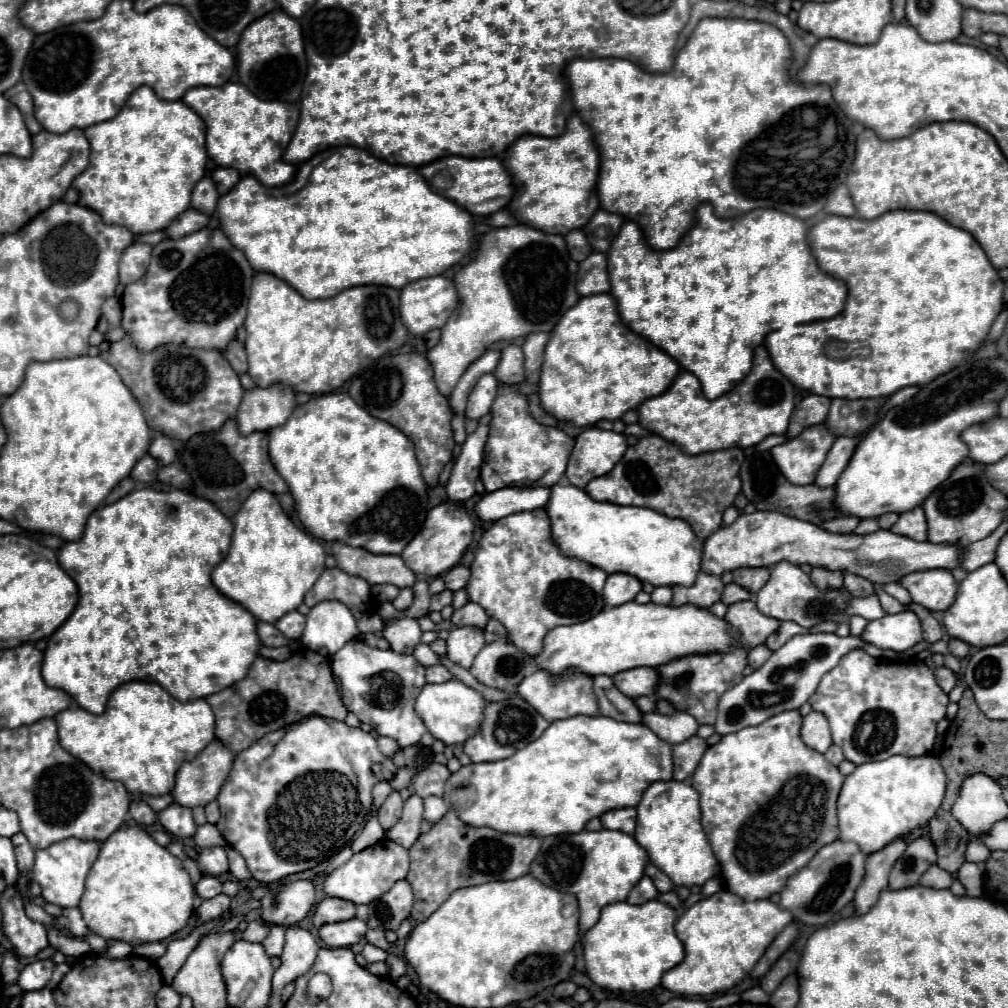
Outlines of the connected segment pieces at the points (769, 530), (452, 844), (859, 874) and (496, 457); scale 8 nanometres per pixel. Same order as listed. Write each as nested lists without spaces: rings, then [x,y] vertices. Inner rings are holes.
[[[754,512],[742,514],[730,526],[720,526],[710,538],[704,542],[702,554],[702,572],[706,574],[724,574],[736,568],[768,568],[782,560],[792,564],[808,564],[814,568],[852,572],[862,576],[874,584],[898,582],[904,574],[932,568],[954,568],[954,560],[958,560],[958,552],[962,548],[948,544],[930,544],[916,542],[906,536],[898,536],[890,530],[878,530],[874,534],[834,534],[816,524],[790,518],[780,512]]]
[[[448,812],[428,834],[422,834],[410,848],[410,872],[406,880],[414,890],[412,918],[424,922],[454,892],[494,880],[516,880],[528,874],[528,866],[538,854],[540,838],[502,834],[492,828],[470,828],[454,812]]]
[[[836,840],[832,844],[826,844],[808,862],[808,866],[798,870],[786,882],[784,890],[780,892],[778,906],[788,910],[798,924],[826,926],[834,918],[836,912],[840,912],[848,902],[854,900],[854,892],[856,892],[856,888],[860,886],[860,882],[864,878],[866,860],[868,860],[868,856],[854,842]],[[824,862],[828,862],[828,872],[822,868]]]
[[[500,386],[498,396],[492,404],[492,422],[490,434],[484,448],[484,462],[480,478],[486,486],[486,492],[494,492],[506,486],[554,486],[566,472],[566,464],[572,452],[574,440],[554,426],[538,424],[530,412],[526,398],[516,392],[514,386]]]

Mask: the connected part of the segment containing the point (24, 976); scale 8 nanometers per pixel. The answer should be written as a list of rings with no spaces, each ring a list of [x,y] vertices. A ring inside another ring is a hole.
[[[48,958],[48,960],[36,960],[36,962],[30,962],[18,976],[18,986],[24,990],[24,992],[30,992],[30,990],[40,990],[46,986],[46,982],[52,978],[52,970],[54,970],[54,962]]]

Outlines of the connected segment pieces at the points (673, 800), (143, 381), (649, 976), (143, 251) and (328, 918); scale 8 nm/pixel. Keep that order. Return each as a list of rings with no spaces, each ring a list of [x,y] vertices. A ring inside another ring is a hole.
[[[670,780],[650,784],[636,810],[638,820],[634,838],[648,852],[650,862],[670,876],[674,886],[702,886],[716,874],[718,862],[702,830],[698,792],[690,782]]]
[[[124,336],[120,342],[110,344],[108,352],[102,352],[100,356],[116,368],[124,384],[132,390],[150,428],[162,430],[176,440],[218,432],[228,420],[236,418],[244,388],[224,354],[216,350],[190,350],[166,344],[144,354],[130,344],[128,336]]]
[[[650,900],[642,906],[616,902],[602,908],[600,920],[582,936],[584,962],[588,978],[608,990],[646,992],[660,984],[666,970],[674,968],[684,958],[684,946],[674,932],[676,910]]]
[[[134,242],[124,250],[120,260],[120,284],[128,286],[132,282],[138,282],[146,274],[150,252],[152,252],[152,246],[140,244],[140,242]]]
[[[324,898],[314,910],[314,926],[320,928],[324,924],[332,924],[338,920],[350,920],[356,914],[356,904],[342,898]]]

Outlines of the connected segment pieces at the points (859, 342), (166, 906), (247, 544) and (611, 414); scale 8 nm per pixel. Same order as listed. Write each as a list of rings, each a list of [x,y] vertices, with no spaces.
[[[894,210],[894,212],[886,212],[880,218],[874,220],[860,220],[860,218],[844,218],[844,216],[836,216],[836,214],[826,214],[822,220],[816,220],[814,224],[810,224],[808,228],[808,244],[810,250],[814,254],[814,258],[818,260],[818,266],[822,268],[822,272],[832,274],[834,278],[840,278],[846,282],[848,286],[848,306],[844,308],[842,314],[830,318],[830,320],[818,320],[818,322],[808,322],[808,324],[796,324],[796,326],[784,326],[780,330],[774,330],[766,336],[764,344],[770,352],[770,358],[774,362],[774,366],[798,388],[808,390],[812,394],[820,394],[820,396],[828,396],[828,398],[848,398],[848,400],[856,400],[856,398],[888,398],[894,392],[898,392],[900,388],[906,386],[922,386],[928,384],[930,380],[950,372],[958,362],[962,362],[970,350],[976,352],[982,344],[982,340],[988,336],[988,330],[992,326],[992,322],[996,320],[996,316],[1002,310],[1002,290],[1004,290],[1004,282],[998,278],[998,272],[990,266],[984,250],[980,248],[980,244],[964,230],[950,226],[946,220],[942,220],[940,216],[932,214],[932,212],[916,212],[916,210]]]
[[[140,826],[120,828],[108,840],[102,842],[98,860],[88,872],[86,890],[80,900],[80,912],[90,932],[104,940],[120,940],[128,944],[162,942],[168,936],[182,930],[194,912],[194,886],[190,874],[182,868],[182,862],[166,848],[156,844]]]
[[[254,490],[232,522],[232,546],[224,562],[212,570],[212,582],[226,598],[246,608],[256,620],[274,624],[302,604],[304,594],[324,572],[324,548],[306,530],[294,526],[274,494],[266,490]]]
[[[610,294],[584,296],[550,334],[538,396],[548,414],[584,428],[598,420],[618,420],[644,400],[660,396],[670,388],[678,370],[674,358],[622,324]]]

